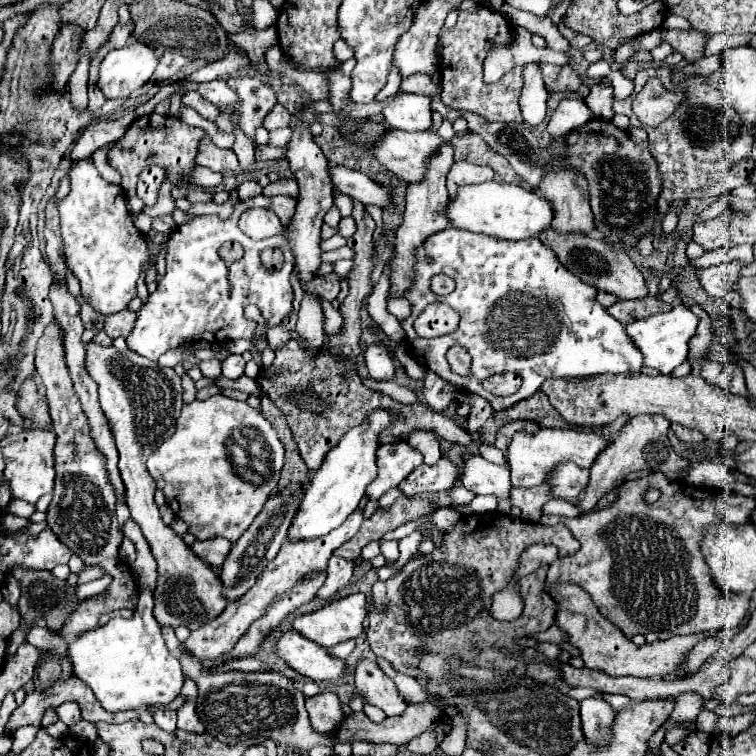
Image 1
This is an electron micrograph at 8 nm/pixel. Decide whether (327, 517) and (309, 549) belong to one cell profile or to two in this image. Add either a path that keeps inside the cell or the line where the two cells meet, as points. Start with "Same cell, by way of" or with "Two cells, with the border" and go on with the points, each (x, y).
Two cells, with the border (288, 540), (299, 541), (324, 537), (332, 530), (338, 528), (340, 524), (343, 524), (344, 520), (347, 520), (350, 514), (354, 513), (354, 510)

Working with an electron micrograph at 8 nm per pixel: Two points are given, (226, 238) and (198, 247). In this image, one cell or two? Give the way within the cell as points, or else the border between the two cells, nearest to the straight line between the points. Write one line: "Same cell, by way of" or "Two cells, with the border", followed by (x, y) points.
Same cell, by way of (212, 240)

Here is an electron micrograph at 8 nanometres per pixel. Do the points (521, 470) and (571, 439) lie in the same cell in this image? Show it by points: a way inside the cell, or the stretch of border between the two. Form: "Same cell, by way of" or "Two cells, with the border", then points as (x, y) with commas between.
Same cell, by way of (527, 463)

